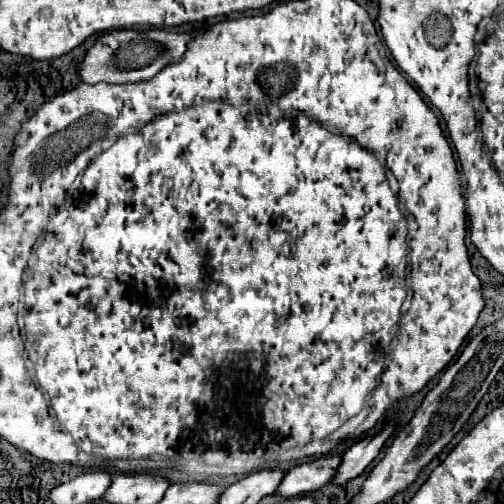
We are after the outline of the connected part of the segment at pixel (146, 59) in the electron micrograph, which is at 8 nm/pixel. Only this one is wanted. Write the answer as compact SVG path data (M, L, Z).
M118 30L102 34L92 48L88 48L82 64L76 68L78 76L86 84L124 84L140 82L158 74L170 62L180 60L188 40L196 34L178 34L170 30Z

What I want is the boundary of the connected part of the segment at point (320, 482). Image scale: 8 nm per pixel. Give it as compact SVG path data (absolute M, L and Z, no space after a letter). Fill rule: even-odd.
M340 454L298 464L296 468L284 474L280 488L276 488L276 494L282 498L296 498L310 494L332 480L338 464L340 464Z

